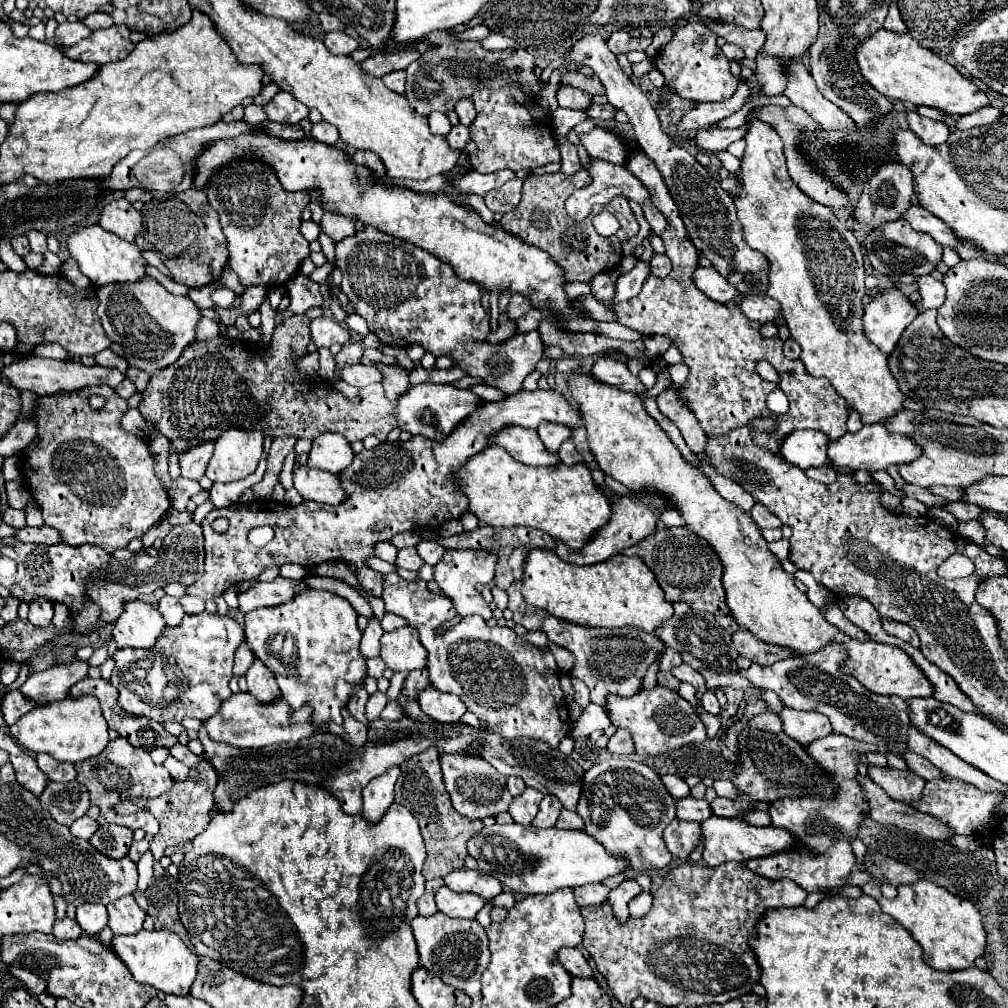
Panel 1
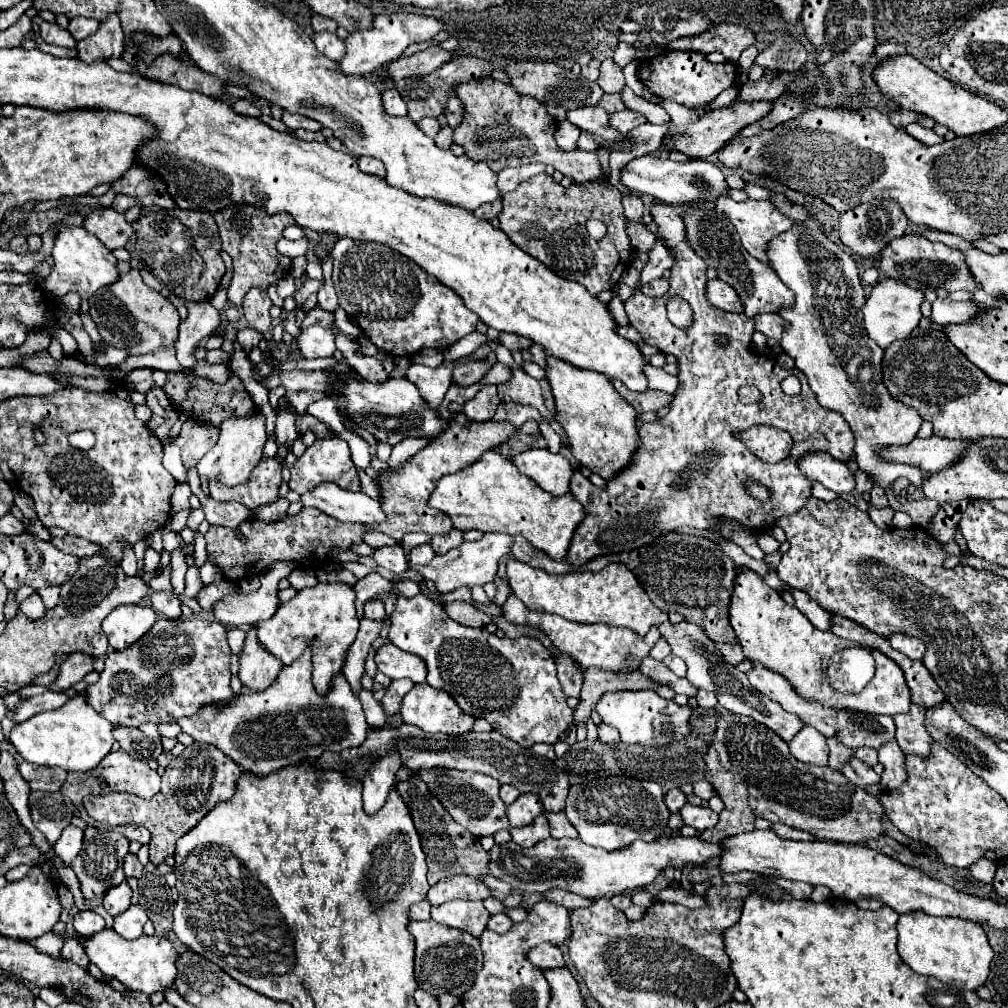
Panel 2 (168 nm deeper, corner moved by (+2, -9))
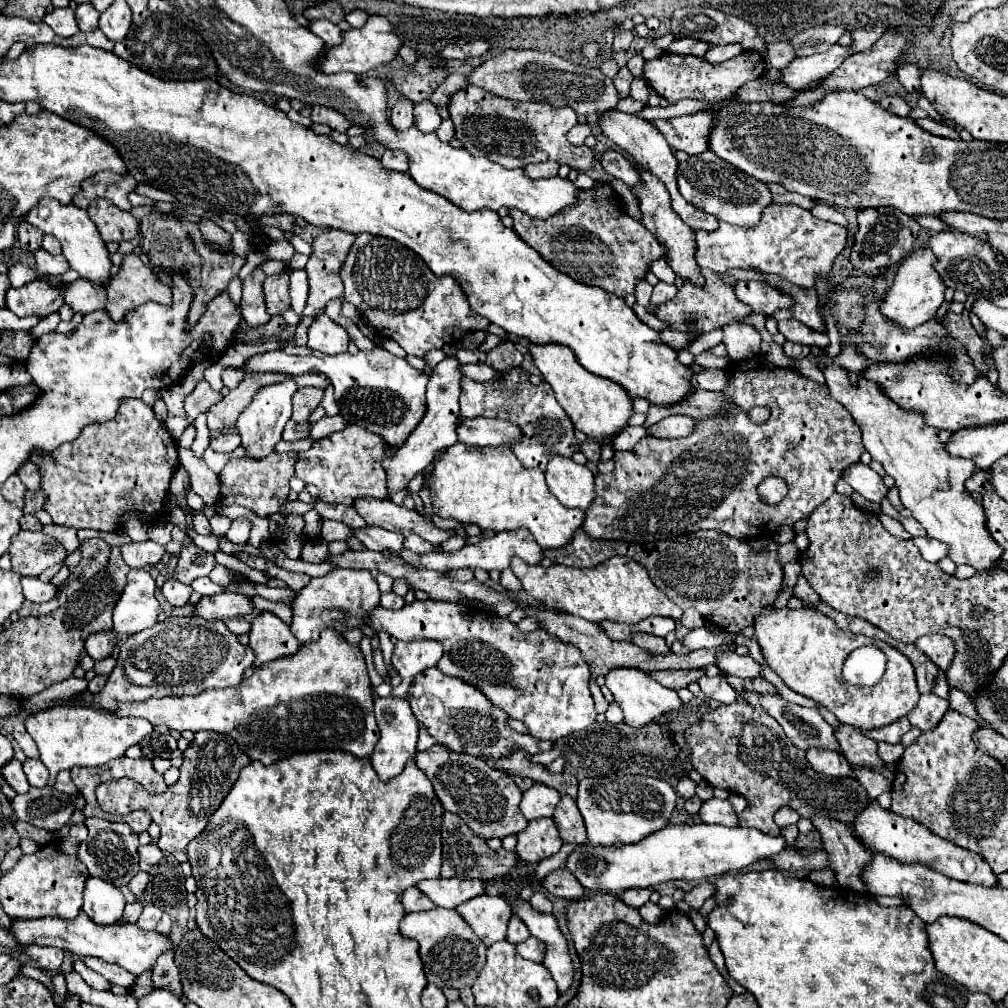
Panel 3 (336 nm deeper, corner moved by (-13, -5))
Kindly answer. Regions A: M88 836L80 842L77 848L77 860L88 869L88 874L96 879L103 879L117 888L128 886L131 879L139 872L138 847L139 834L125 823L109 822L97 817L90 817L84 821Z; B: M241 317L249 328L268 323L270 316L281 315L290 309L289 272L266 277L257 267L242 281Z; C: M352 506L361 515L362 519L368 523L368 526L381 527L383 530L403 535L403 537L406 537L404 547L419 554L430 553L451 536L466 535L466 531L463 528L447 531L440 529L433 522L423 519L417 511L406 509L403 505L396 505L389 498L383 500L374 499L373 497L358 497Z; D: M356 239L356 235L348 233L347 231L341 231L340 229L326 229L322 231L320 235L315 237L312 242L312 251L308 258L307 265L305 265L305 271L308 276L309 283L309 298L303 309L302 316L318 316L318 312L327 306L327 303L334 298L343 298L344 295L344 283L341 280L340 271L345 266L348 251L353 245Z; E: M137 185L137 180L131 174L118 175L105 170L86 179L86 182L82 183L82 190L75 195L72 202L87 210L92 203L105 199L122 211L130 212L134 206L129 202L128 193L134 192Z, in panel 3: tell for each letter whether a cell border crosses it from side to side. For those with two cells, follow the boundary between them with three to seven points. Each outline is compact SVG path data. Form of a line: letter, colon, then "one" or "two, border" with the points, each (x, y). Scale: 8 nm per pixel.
A: one
B: two, border (266, 277), (262, 282), (262, 289), (266, 310), (270, 315)
C: two, border (406, 537), (415, 534), (436, 547)
D: one
E: one

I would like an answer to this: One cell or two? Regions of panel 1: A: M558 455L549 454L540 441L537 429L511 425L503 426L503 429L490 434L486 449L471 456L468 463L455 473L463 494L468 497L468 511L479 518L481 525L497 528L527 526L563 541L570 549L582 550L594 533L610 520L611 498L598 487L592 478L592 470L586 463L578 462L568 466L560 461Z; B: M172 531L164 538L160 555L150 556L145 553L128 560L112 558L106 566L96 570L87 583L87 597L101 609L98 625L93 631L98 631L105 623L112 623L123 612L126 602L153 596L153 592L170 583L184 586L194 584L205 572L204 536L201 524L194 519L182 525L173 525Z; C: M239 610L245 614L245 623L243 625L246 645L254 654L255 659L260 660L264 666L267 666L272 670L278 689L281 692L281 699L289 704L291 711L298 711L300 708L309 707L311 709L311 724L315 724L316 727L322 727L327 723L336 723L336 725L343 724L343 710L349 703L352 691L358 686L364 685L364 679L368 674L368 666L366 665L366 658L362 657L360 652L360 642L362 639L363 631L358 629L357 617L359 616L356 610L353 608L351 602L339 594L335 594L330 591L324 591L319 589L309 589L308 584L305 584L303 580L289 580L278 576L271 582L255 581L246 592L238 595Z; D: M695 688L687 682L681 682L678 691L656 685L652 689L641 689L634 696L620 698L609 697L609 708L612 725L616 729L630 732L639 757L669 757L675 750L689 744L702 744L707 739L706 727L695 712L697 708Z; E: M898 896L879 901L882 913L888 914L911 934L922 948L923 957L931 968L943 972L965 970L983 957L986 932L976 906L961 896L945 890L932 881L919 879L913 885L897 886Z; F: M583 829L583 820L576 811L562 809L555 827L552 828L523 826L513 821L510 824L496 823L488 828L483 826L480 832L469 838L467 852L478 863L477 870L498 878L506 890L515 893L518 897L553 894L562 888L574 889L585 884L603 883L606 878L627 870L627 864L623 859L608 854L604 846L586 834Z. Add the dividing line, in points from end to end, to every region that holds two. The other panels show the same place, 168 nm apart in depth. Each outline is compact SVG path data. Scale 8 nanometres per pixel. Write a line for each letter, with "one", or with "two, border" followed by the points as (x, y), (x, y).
A: two, border (487, 447), (489, 445), (499, 445), (521, 463), (531, 465), (554, 465), (561, 461)
B: one
C: two, border (309, 589), (302, 589), (290, 601), (285, 603), (258, 607), (245, 614)
D: two, border (678, 691), (685, 700), (694, 709)
E: one
F: two, border (555, 827), (579, 829), (582, 831)

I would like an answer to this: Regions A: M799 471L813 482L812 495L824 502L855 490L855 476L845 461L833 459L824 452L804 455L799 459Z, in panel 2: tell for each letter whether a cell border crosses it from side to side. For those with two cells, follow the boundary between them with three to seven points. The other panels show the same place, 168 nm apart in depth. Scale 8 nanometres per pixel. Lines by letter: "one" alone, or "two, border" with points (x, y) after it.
A: two, border (813, 482), (820, 482), (839, 495)

